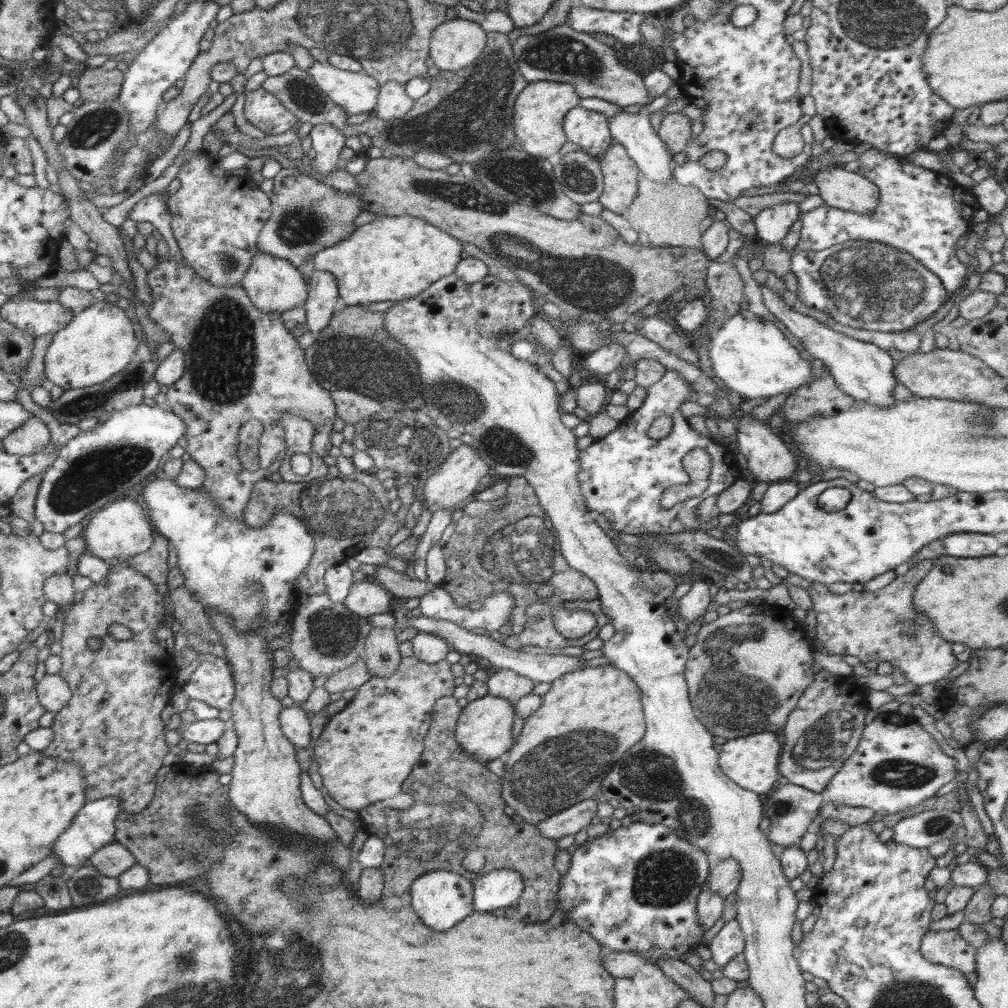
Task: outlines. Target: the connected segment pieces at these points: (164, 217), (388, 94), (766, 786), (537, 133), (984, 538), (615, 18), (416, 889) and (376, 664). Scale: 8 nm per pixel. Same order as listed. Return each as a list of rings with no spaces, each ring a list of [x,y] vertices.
[[[158,194],[146,196],[146,198],[142,198],[134,204],[134,208],[130,210],[127,218],[130,218],[130,220],[133,220],[137,224],[148,222],[151,226],[153,225],[154,229],[158,230],[164,237],[163,240],[168,243],[171,256],[182,265],[188,266],[186,258],[180,251],[177,238],[173,236],[171,230],[171,215],[165,204],[167,198],[167,194],[164,196]]]
[[[388,81],[379,85],[378,104],[374,114],[384,120],[402,117],[414,106],[414,100],[406,94],[404,85]]]
[[[762,731],[748,737],[734,738],[722,746],[718,765],[720,765],[722,772],[730,780],[736,782],[738,786],[759,795],[766,794],[775,785],[778,785],[777,781],[781,778],[779,773],[781,749],[782,745],[778,742],[775,733],[770,731]]]
[[[538,80],[527,82],[524,90],[518,94],[514,102],[514,133],[518,148],[536,158],[550,159],[558,153],[567,142],[562,124],[568,110],[580,104],[581,96],[576,93],[574,85],[560,81]]]
[[[954,532],[942,537],[946,556],[978,558],[996,554],[1003,544],[993,535],[971,532]]]
[[[576,3],[566,16],[566,25],[583,33],[604,32],[626,44],[644,42],[640,33],[642,20],[648,18],[647,13],[610,12],[585,8]]]
[[[444,870],[426,872],[412,882],[410,894],[414,912],[428,928],[438,932],[446,932],[475,911],[473,881],[454,872],[444,872]]]
[[[371,627],[365,640],[365,654],[362,656],[366,662],[368,673],[372,677],[390,677],[398,670],[402,656],[398,650],[397,632],[387,627]]]

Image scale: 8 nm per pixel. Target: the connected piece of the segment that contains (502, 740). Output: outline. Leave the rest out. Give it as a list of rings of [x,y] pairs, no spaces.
[[[486,695],[469,702],[468,706],[461,710],[455,730],[455,740],[466,755],[476,763],[486,765],[494,759],[503,757],[512,749],[515,744],[512,738],[514,719],[515,711],[512,703],[500,697]]]

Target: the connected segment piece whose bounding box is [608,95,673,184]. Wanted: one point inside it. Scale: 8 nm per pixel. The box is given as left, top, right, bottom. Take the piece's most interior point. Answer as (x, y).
(634, 131)

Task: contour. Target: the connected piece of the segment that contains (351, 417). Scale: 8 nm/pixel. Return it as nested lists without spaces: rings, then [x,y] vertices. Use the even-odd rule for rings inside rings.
[[[353,390],[330,391],[330,396],[334,399],[337,416],[349,424],[354,425],[386,410],[382,402]]]

